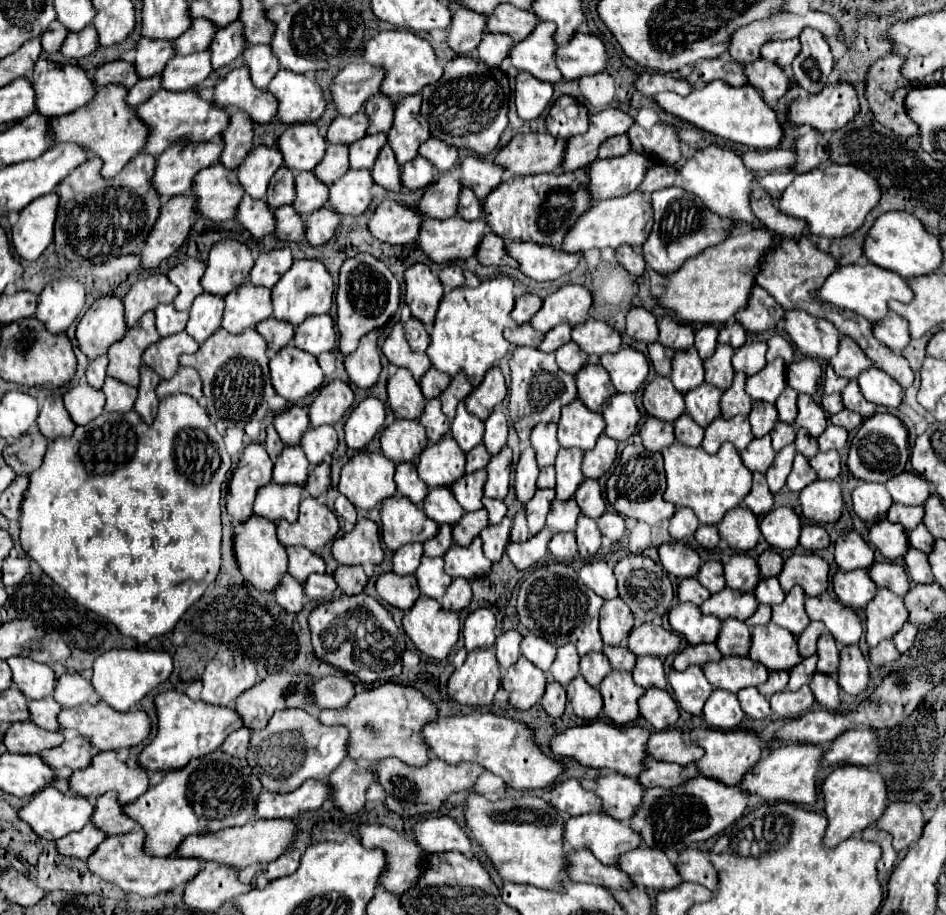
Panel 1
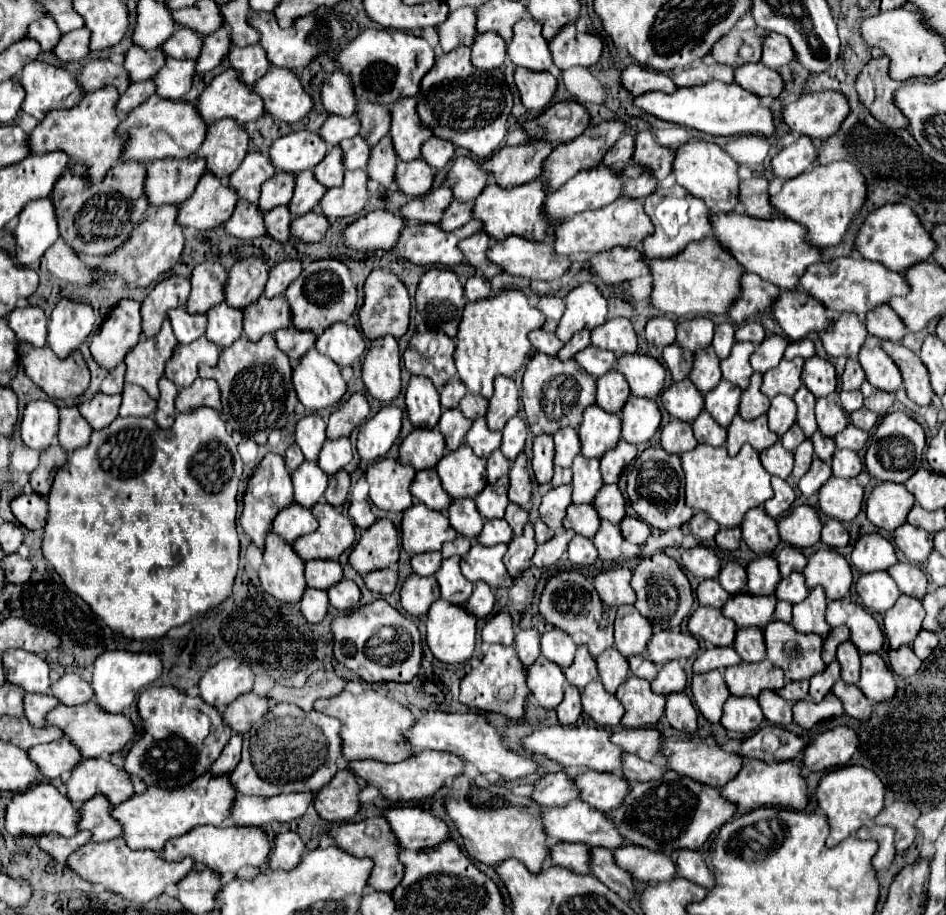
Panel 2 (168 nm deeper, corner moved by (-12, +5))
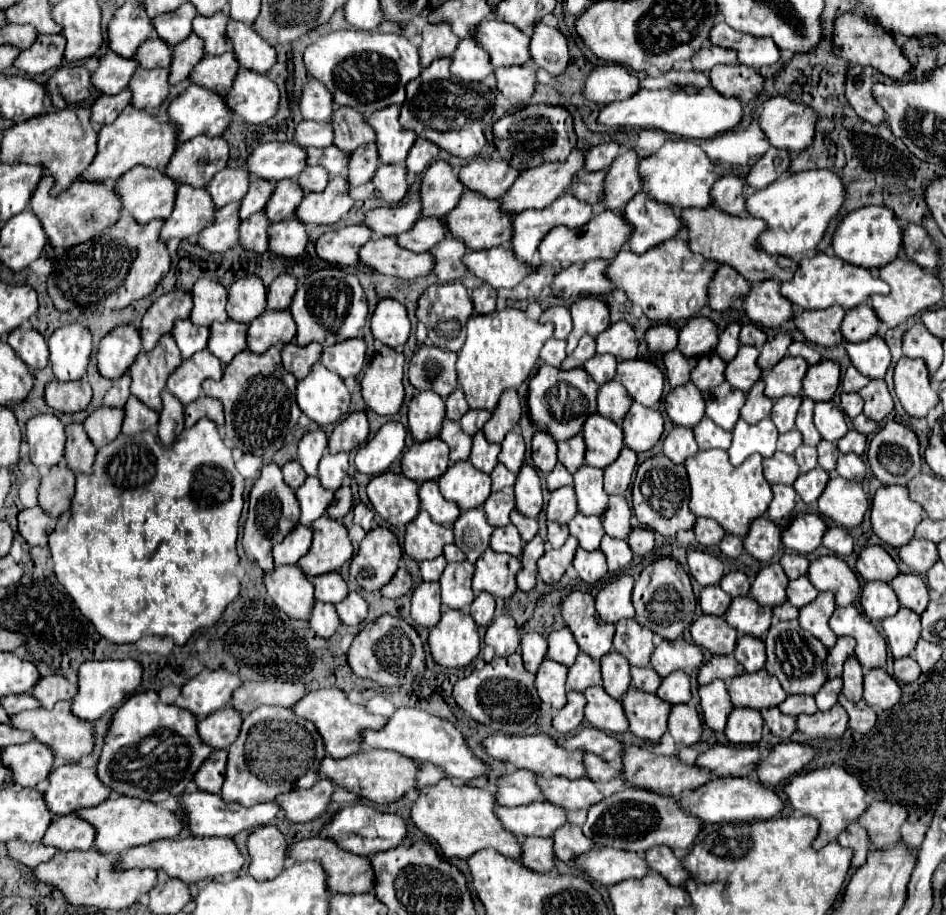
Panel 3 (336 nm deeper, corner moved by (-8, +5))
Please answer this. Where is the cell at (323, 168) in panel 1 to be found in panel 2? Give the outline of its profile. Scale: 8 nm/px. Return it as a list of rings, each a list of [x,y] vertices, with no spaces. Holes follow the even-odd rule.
[[[335,145],[327,151],[325,159],[313,169],[315,179],[325,187],[337,187],[343,183],[345,167],[341,167],[341,147]]]

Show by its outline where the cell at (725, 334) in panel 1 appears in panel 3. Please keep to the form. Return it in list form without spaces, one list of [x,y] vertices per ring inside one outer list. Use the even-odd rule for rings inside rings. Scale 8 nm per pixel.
[[[747,323],[741,327],[741,343],[743,345],[753,345],[753,347],[761,347],[763,343],[767,341],[767,335],[761,327],[753,325],[753,323]]]

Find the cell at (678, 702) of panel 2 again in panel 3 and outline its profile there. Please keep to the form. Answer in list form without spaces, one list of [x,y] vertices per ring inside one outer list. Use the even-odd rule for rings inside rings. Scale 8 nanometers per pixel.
[[[673,705],[669,715],[669,733],[677,745],[695,745],[703,733],[697,709],[693,705]]]

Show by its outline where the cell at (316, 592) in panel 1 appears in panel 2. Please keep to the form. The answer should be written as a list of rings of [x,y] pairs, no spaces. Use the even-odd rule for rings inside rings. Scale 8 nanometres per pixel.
[[[341,579],[341,583],[337,583],[337,587],[331,587],[327,591],[327,595],[329,595],[329,603],[335,609],[347,611],[347,609],[351,609],[351,607],[357,605],[357,601],[361,597],[361,591],[359,591],[359,587],[353,581]]]

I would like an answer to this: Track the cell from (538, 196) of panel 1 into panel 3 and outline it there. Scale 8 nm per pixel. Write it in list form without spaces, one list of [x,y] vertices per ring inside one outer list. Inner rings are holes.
[[[463,191],[457,207],[453,211],[449,211],[449,215],[445,215],[445,227],[449,229],[449,233],[463,241],[467,249],[471,251],[481,251],[481,249],[491,249],[491,247],[507,247],[509,239],[513,235],[513,227],[511,227],[511,213],[503,213],[499,209],[499,201],[491,201],[491,199],[483,199],[481,195],[473,193],[473,191]]]

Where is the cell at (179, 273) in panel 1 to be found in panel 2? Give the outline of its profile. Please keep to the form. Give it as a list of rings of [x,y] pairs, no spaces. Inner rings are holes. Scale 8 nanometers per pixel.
[[[203,261],[193,269],[191,275],[191,295],[187,301],[189,313],[207,313],[209,307],[225,301],[223,285],[225,285],[225,269],[217,261]]]

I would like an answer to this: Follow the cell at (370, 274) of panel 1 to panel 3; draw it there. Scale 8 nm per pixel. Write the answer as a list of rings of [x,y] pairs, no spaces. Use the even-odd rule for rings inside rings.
[[[393,299],[379,301],[371,317],[371,331],[377,341],[381,341],[391,349],[405,345],[411,331],[411,323],[405,307]]]

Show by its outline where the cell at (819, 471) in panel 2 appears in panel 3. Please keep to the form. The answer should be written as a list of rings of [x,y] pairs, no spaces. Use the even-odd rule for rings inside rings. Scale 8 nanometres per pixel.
[[[815,467],[813,471],[799,475],[793,487],[795,487],[795,491],[799,493],[799,497],[801,497],[807,505],[811,505],[811,503],[815,503],[815,501],[819,499],[819,495],[823,493],[827,481],[829,481],[829,475],[827,475],[821,467]]]

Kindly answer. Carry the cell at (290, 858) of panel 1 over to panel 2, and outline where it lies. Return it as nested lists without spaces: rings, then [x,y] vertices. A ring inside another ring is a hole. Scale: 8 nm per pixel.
[[[281,831],[275,837],[275,849],[269,857],[269,867],[291,871],[299,865],[303,853],[305,853],[305,843],[301,841],[301,837],[293,831]]]

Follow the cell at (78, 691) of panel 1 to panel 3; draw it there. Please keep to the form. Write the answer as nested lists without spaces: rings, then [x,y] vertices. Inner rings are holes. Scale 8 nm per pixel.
[[[47,675],[37,681],[37,687],[33,687],[33,695],[41,703],[43,709],[53,707],[57,701],[73,699],[77,693],[77,685],[69,683],[63,675]]]

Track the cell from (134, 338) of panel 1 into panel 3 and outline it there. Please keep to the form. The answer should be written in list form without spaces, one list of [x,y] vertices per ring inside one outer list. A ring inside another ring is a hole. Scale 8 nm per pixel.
[[[171,335],[161,337],[157,347],[149,353],[143,351],[129,369],[131,393],[149,409],[161,411],[161,391],[181,361],[175,339]]]

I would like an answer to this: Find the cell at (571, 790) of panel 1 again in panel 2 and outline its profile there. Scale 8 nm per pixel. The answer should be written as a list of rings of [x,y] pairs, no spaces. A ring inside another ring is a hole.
[[[565,771],[545,775],[535,783],[535,791],[531,795],[535,803],[541,807],[565,807],[565,803],[571,803],[573,799],[579,799],[577,787],[573,787],[573,777],[569,777]]]

